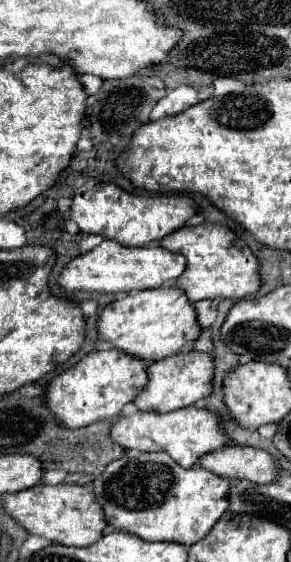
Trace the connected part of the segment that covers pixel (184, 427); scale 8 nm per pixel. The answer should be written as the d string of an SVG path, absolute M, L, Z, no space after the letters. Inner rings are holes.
M133 403L124 406L120 420L114 422L112 440L126 450L138 448L142 452L168 452L182 468L192 468L200 460L200 456L220 450L228 444L222 418L208 408L188 406L170 414L160 414L140 411Z

